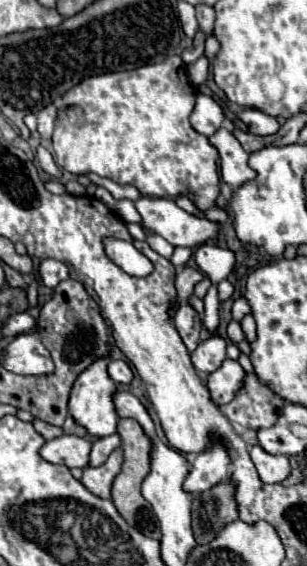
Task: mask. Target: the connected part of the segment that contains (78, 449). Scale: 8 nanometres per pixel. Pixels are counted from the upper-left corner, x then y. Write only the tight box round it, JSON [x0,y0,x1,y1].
[40,436,92,468]

